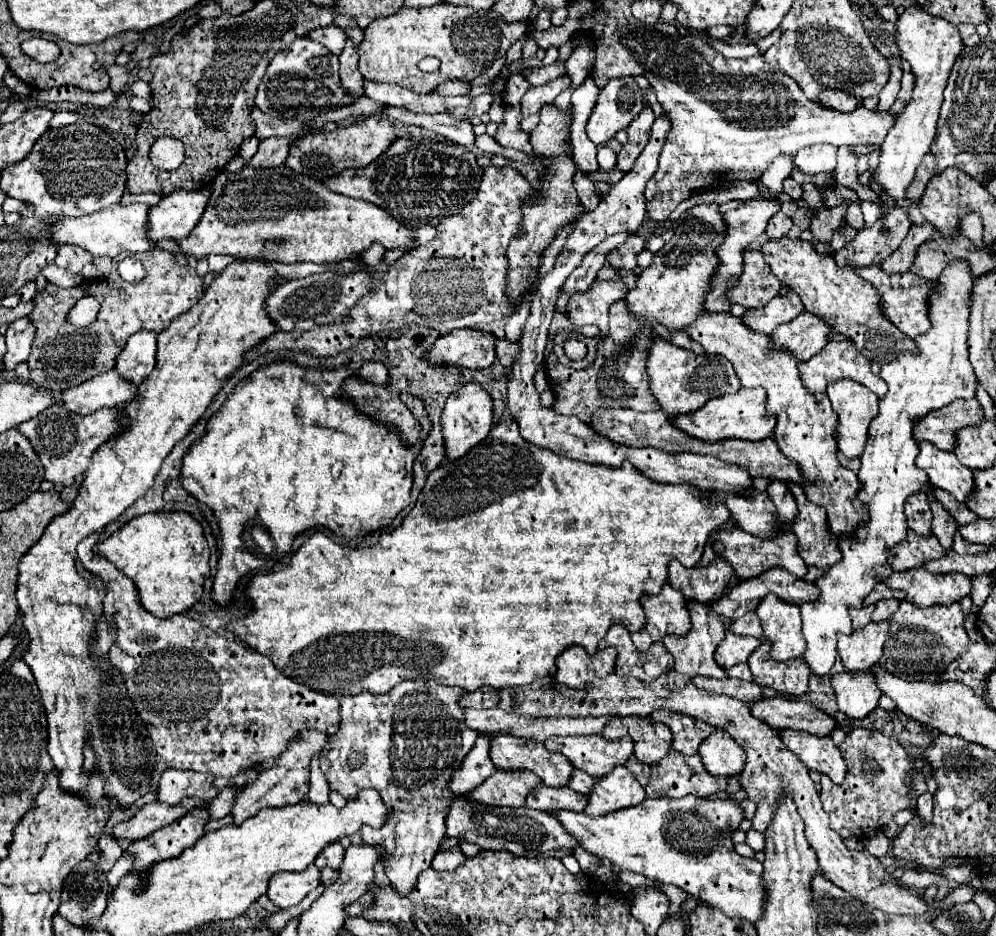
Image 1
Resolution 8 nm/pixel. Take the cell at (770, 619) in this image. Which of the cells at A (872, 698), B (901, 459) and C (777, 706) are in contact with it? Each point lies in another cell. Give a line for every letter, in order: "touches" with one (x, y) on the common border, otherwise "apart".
A: apart
B: touches (802, 632)
C: apart

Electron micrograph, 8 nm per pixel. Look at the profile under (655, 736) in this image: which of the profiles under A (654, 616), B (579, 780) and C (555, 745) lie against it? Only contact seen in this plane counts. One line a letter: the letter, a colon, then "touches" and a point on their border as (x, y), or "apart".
A: apart
B: apart
C: touches (621, 737)

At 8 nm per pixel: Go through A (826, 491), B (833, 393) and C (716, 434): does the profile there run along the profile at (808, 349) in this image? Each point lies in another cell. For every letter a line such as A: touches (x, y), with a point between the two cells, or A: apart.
A: touches (781, 349)
B: apart
C: apart

